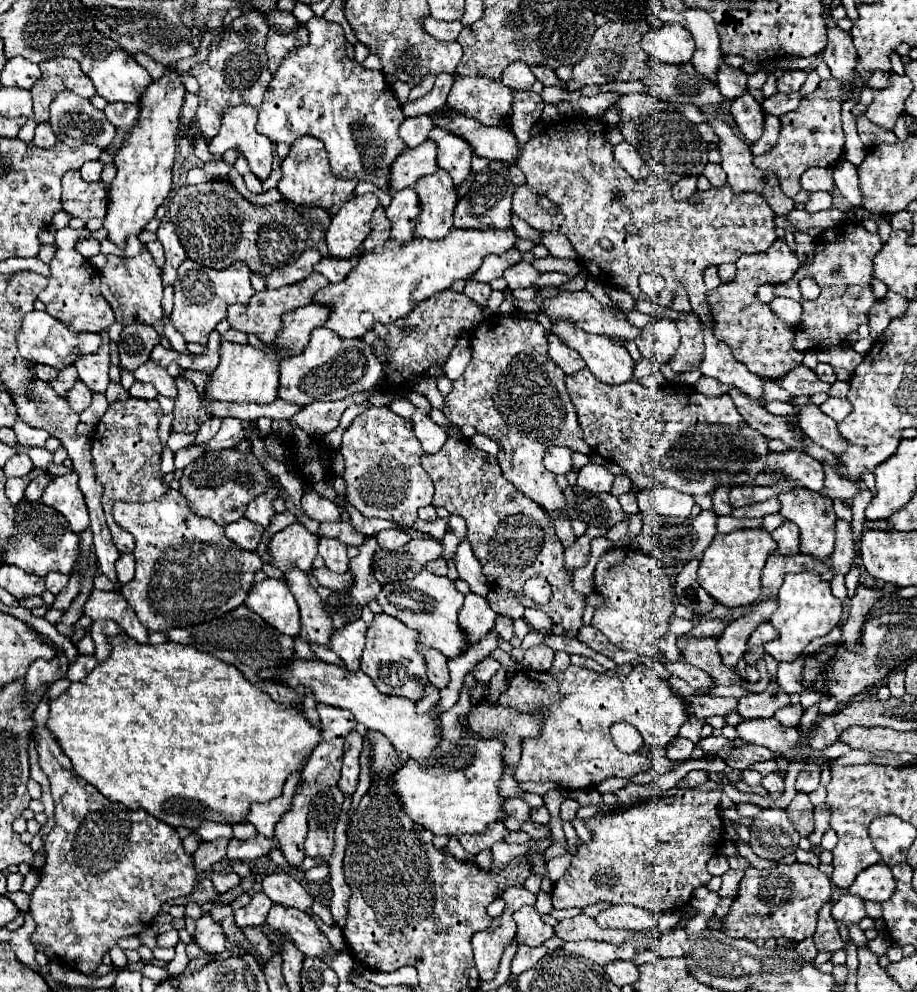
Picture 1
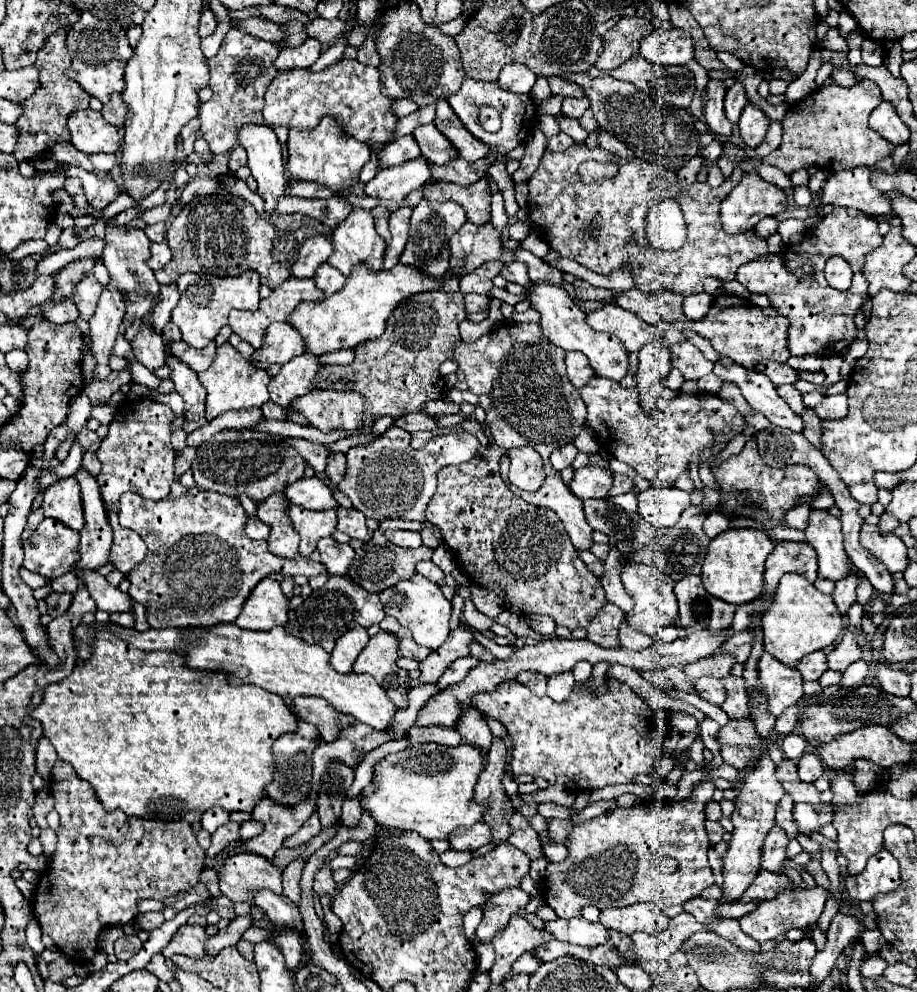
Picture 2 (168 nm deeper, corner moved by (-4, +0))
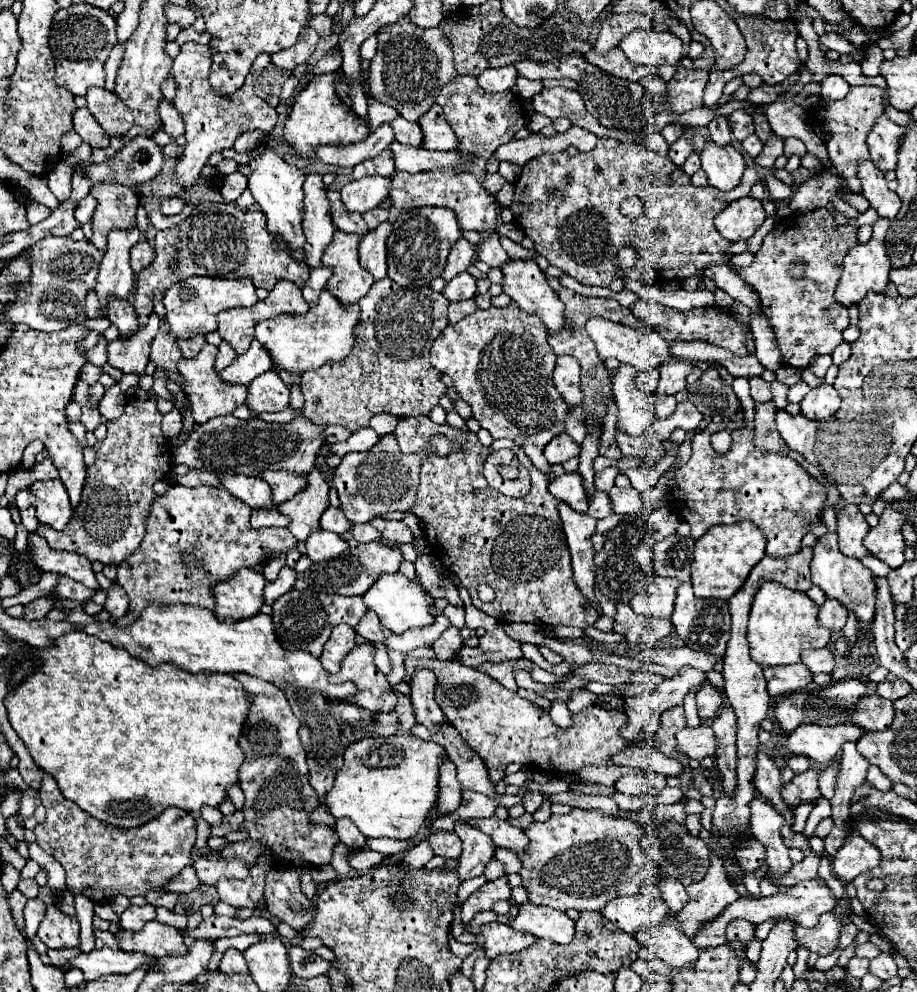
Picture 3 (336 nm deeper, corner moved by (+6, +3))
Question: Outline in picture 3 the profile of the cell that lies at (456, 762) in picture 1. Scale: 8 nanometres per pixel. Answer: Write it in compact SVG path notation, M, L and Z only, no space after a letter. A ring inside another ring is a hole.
M402 729L402 731L398 731L396 735L390 735L390 737L374 737L374 739L368 737L368 739L360 739L360 741L356 741L356 743L352 743L352 745L346 747L346 751L344 751L344 765L336 771L334 787L332 787L332 789L328 791L328 795L324 797L324 805L330 809L330 813L332 813L334 819L342 819L342 817L352 819L354 825L364 833L364 837L412 839L412 837L416 837L416 835L424 829L424 825L430 821L430 811L434 809L436 795L438 795L438 763L440 763L440 759L444 759L444 757L446 757L446 753L444 753L444 749L442 749L438 743L434 743L434 741L422 741L422 739L418 739L418 737L412 737L408 729Z

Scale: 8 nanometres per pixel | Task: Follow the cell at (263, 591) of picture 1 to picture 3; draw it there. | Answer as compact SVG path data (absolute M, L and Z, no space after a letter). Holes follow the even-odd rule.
M240 569L236 571L236 575L218 581L218 585L212 587L212 597L216 603L214 615L220 619L254 617L264 601L264 585L264 575L252 569Z

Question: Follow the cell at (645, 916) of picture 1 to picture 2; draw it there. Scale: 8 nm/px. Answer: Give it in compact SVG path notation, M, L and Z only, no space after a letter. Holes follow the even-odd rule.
M634 904L626 908L608 908L600 912L600 924L624 934L630 934L634 930L662 932L668 928L671 919L656 904Z

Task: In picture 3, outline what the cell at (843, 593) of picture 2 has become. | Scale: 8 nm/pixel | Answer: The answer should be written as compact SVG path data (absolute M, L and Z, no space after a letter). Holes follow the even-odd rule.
M826 599L826 603L820 607L818 621L822 627L830 631L840 631L848 619L848 611L836 601L836 599Z

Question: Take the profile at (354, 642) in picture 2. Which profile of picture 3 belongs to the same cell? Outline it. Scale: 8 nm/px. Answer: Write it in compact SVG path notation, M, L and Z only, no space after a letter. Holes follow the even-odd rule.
M336 625L336 629L332 629L332 635L324 643L324 653L320 657L320 661L322 661L322 665L328 673L338 673L340 671L342 659L356 645L354 637L356 637L356 633L350 625Z

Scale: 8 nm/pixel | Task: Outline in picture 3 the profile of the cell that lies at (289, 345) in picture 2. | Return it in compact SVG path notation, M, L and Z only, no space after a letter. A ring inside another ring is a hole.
M252 341L250 349L242 355L238 355L226 369L222 369L218 375L222 381L232 385L250 385L258 375L272 369L272 361L268 357L268 351Z

